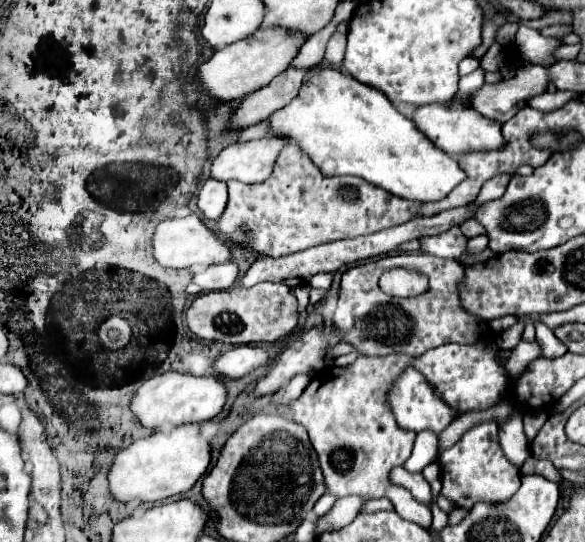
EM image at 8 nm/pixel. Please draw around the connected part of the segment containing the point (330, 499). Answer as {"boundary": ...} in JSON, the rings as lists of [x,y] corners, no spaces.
{"boundary":[[[325,493],[317,503],[315,503],[315,507],[313,507],[313,513],[317,515],[317,517],[321,517],[321,515],[325,515],[331,507],[333,507],[333,503],[335,503],[335,497],[331,495],[331,493]]]}

